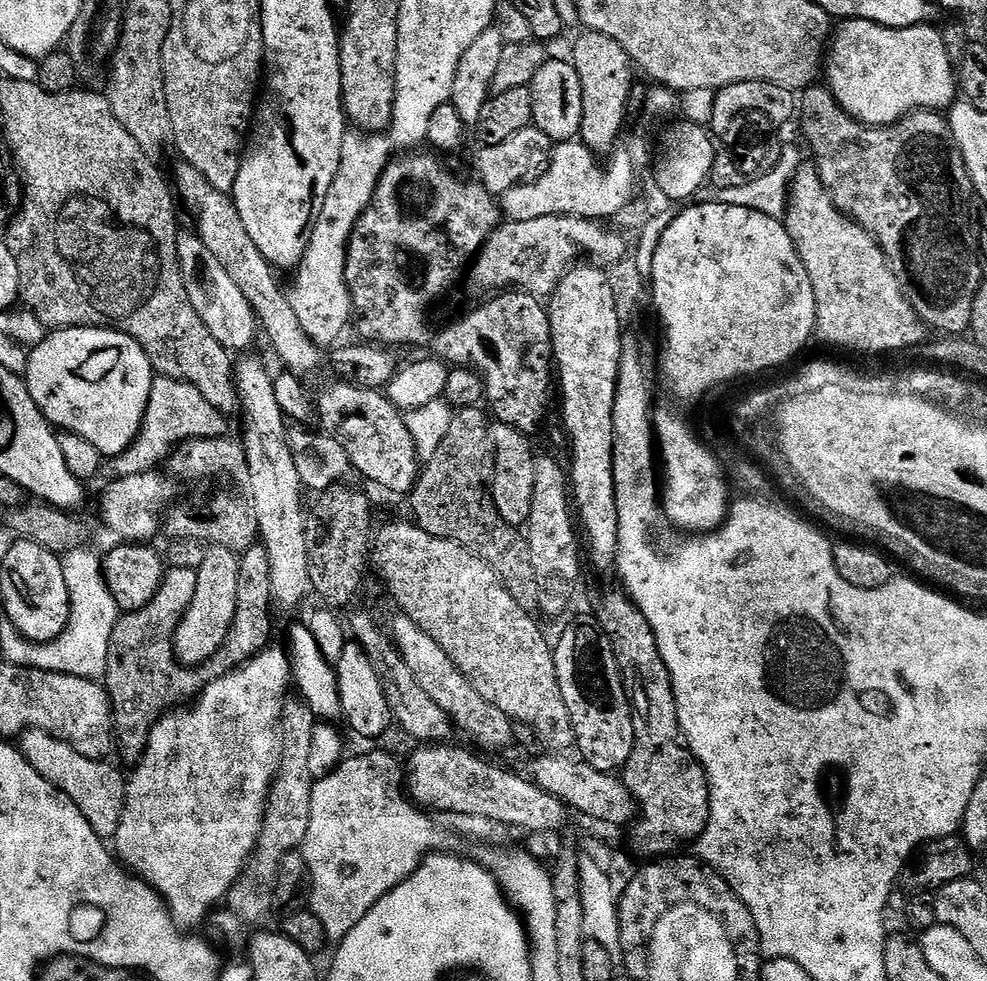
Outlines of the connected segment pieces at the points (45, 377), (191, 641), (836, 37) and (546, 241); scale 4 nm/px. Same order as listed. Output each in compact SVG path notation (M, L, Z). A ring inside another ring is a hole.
M107 327L58 328L49 331L44 340L28 352L28 370L22 379L28 385L30 398L34 398L49 424L84 438L97 447L101 457L111 458L123 454L139 436L152 393L154 373L144 348L126 332Z
M208 556L198 566L198 586L195 588L194 598L175 631L176 659L185 667L199 667L212 660L232 628L237 614L240 568L237 559L230 560L232 561L227 564L220 558Z
M858 19L843 21L838 27L837 32L833 33L829 46L826 50L826 57L824 63L824 76L828 78L827 85L829 91L833 96L833 101L842 106L845 113L854 117L861 124L865 124L868 127L880 127L882 125L894 124L897 121L903 119L914 111L939 111L947 109L948 106L944 103L944 84L947 81L954 82L956 78L955 69L950 64L948 58L948 52L946 46L944 46L943 36L941 31L931 23L919 24L918 26L904 27L904 28L892 28L878 26L877 23L870 22L869 20Z
M547 215L546 218L534 218L527 222L508 220L488 235L488 241L472 261L472 284L480 292L492 292L488 294L512 289L528 292L537 298L549 297L573 267L578 246L588 250L593 257L591 259L604 266L615 265L628 252L623 238L604 229L599 221L560 215Z

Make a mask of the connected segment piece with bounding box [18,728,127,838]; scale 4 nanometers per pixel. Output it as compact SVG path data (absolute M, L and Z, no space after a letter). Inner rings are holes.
M40 728L24 732L19 737L18 747L27 761L47 781L73 800L95 832L99 832L104 838L115 837L124 813L127 792L127 779L124 774L116 768L111 768L111 763L91 760L78 754L78 750L74 750L68 743L54 738L48 731Z

